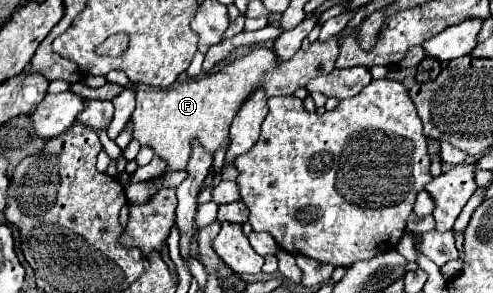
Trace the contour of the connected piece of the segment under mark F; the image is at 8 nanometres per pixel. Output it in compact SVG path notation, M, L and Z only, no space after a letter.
M339 32L335 36L331 36L329 40L321 42L315 40L305 48L299 48L297 56L293 56L291 60L277 60L277 54L273 48L255 48L251 54L237 58L235 62L223 66L221 70L207 74L207 76L199 76L195 80L189 80L185 84L179 84L175 88L169 90L149 90L149 88L139 88L137 90L137 108L131 116L133 122L133 138L137 138L141 142L141 146L151 146L155 150L155 154L159 158L163 158L169 166L169 170L185 170L193 146L191 140L199 140L199 144L215 154L219 148L229 148L229 126L237 114L237 110L241 108L241 104L253 94L257 92L257 88L261 88L265 92L265 96L289 96L293 94L297 88L303 88L311 78L321 76L321 74L329 74L335 70L335 60L339 56L339 40L345 34Z

